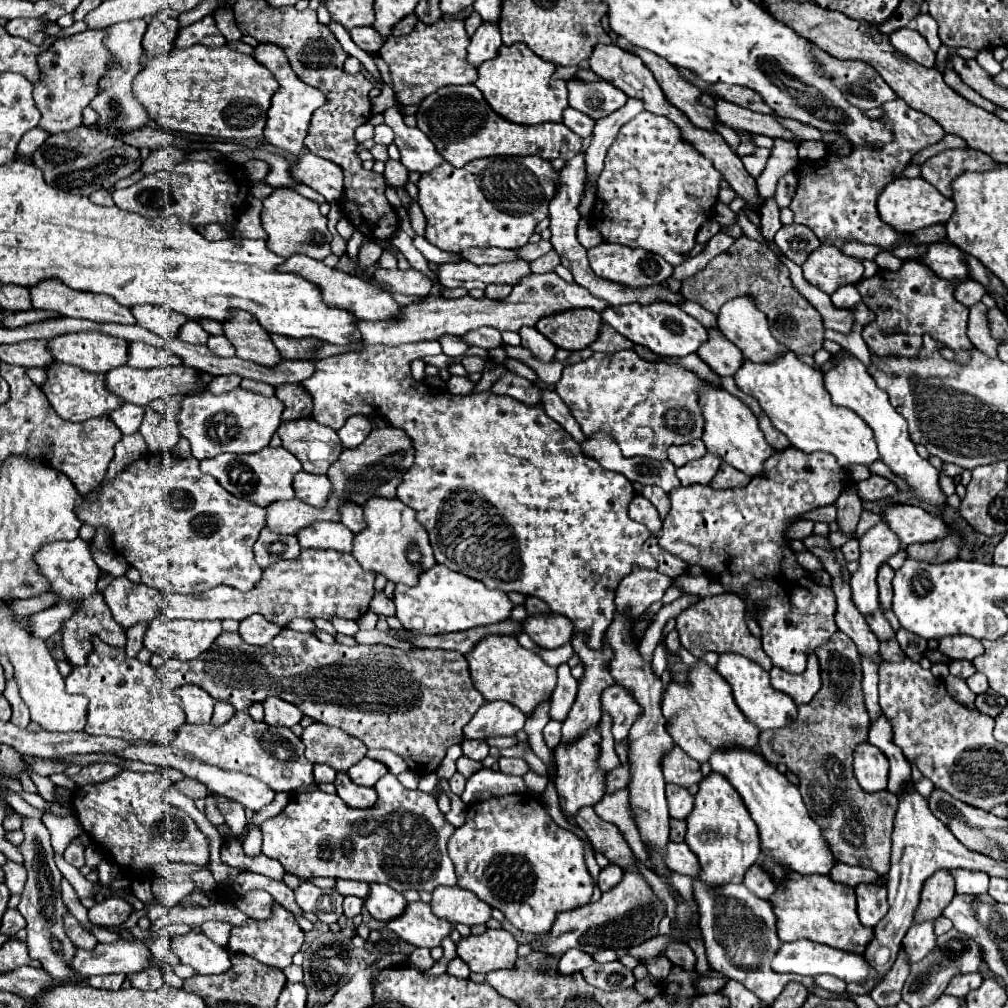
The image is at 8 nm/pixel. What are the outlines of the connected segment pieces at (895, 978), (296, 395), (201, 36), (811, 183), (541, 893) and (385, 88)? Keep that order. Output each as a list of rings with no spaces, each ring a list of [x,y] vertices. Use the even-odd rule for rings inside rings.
[[[899,951],[899,957],[897,957],[893,969],[871,991],[873,1001],[879,1007],[885,1007],[885,1005],[893,1005],[895,1007],[901,1001],[901,987],[903,987],[903,983],[907,979],[907,973],[909,973],[909,963],[905,961],[905,953]]]
[[[279,385],[275,387],[275,397],[279,397],[285,405],[281,421],[293,421],[293,419],[303,419],[309,417],[311,413],[311,397],[303,393],[301,385]]]
[[[211,15],[203,17],[201,21],[179,29],[179,35],[175,39],[175,47],[185,49],[191,45],[209,45],[209,47],[223,47],[225,45],[225,37],[221,35],[221,31],[215,25],[215,19]]]
[[[903,99],[889,101],[881,107],[885,109],[883,119],[891,121],[895,129],[895,141],[891,141],[887,149],[879,149],[879,153],[875,153],[875,149],[867,149],[867,145],[861,145],[859,149],[853,149],[849,157],[827,155],[819,161],[803,163],[797,195],[791,201],[789,209],[795,215],[795,223],[807,225],[819,237],[821,243],[839,247],[847,239],[857,239],[869,245],[879,245],[883,249],[893,243],[899,243],[899,247],[891,253],[899,259],[915,259],[923,251],[923,245],[913,245],[911,235],[901,235],[879,219],[877,195],[889,181],[895,181],[901,175],[901,171],[911,163],[915,153],[939,143],[945,137],[945,131],[931,117],[909,109]]]
[[[505,795],[503,803],[493,797],[469,805],[465,823],[455,829],[449,839],[449,857],[455,863],[459,877],[457,885],[473,891],[481,901],[499,909],[507,921],[523,933],[547,935],[557,913],[587,905],[593,895],[593,879],[585,865],[583,841],[575,833],[559,827],[547,809],[531,795]]]
[[[380,83],[381,94],[376,98],[371,99],[372,113],[381,114],[387,108],[396,104],[392,88],[385,84]]]

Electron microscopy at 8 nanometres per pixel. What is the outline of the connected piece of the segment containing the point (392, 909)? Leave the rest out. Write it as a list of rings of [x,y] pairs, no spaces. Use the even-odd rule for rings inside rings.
[[[371,883],[371,897],[365,901],[365,907],[377,921],[387,923],[405,911],[407,901],[401,893],[395,893],[395,889]]]

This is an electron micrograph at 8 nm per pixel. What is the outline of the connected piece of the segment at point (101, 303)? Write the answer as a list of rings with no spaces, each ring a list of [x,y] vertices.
[[[43,281],[43,285],[35,285],[31,291],[35,309],[51,309],[63,317],[89,319],[95,323],[121,323],[131,325],[135,317],[131,309],[119,307],[111,297],[95,297],[95,293],[79,293],[75,289],[67,289],[59,285],[59,281]]]

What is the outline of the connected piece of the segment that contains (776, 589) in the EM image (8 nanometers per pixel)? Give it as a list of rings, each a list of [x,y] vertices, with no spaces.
[[[789,447],[785,451],[777,451],[767,461],[765,475],[751,479],[751,483],[743,489],[717,491],[709,485],[689,485],[673,489],[669,493],[671,511],[663,521],[663,537],[659,539],[659,545],[665,551],[681,557],[689,565],[701,565],[705,569],[705,575],[717,579],[727,591],[747,591],[747,601],[761,599],[765,607],[757,611],[757,621],[761,625],[763,651],[771,657],[775,667],[787,673],[803,673],[807,665],[807,653],[813,653],[819,645],[823,645],[831,635],[837,633],[837,625],[833,619],[837,603],[831,587],[813,583],[811,577],[807,577],[807,571],[799,567],[799,563],[795,561],[795,553],[787,547],[783,531],[795,519],[799,519],[799,515],[815,507],[833,505],[849,483],[849,473],[839,467],[835,457],[823,451],[803,453],[795,447]]]

